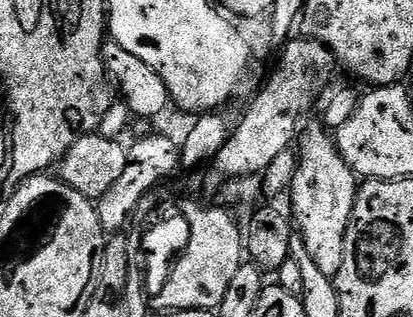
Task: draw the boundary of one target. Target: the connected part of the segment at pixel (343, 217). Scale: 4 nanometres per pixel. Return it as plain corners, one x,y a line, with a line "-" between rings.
321,125
309,127
306,131
304,128
300,132
299,147
301,143
301,151
299,150
297,155
297,168
293,174
291,184
291,192
293,191
293,211
291,210
291,215
295,220
295,227
299,232
299,237
304,241
307,253
311,253
315,265
319,265
319,269
323,269
325,275
333,277
336,276
337,270
343,265
345,234
355,205
359,179
349,168
347,161
343,161
343,157
337,152
334,136
325,134
329,133

